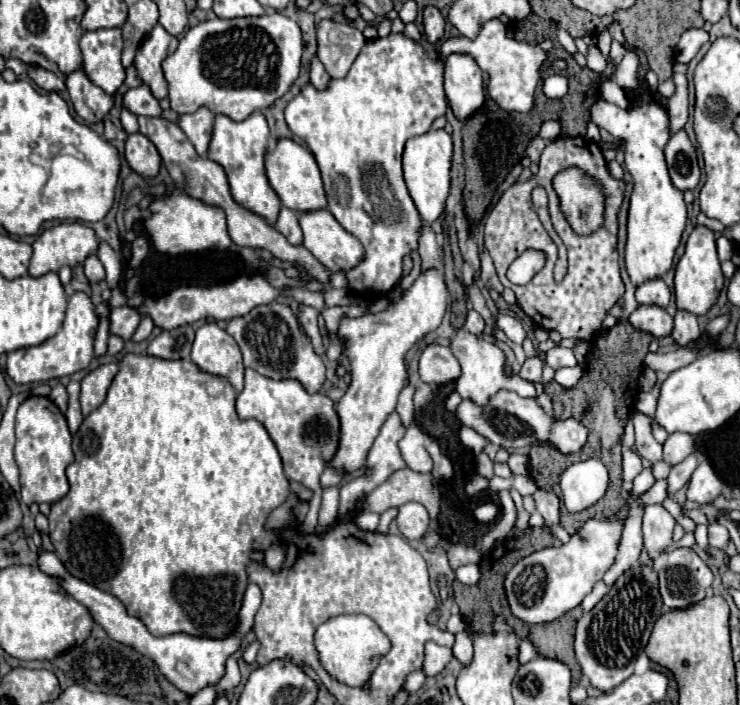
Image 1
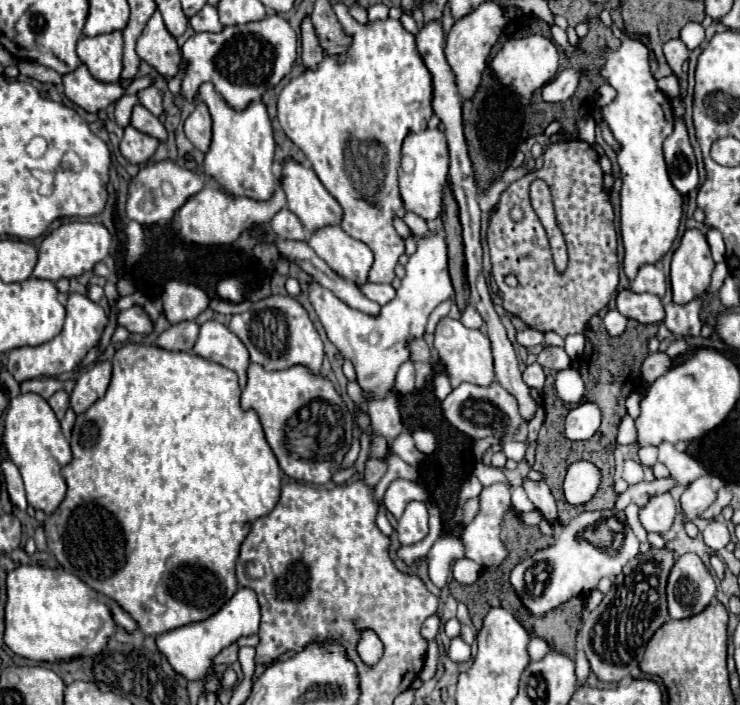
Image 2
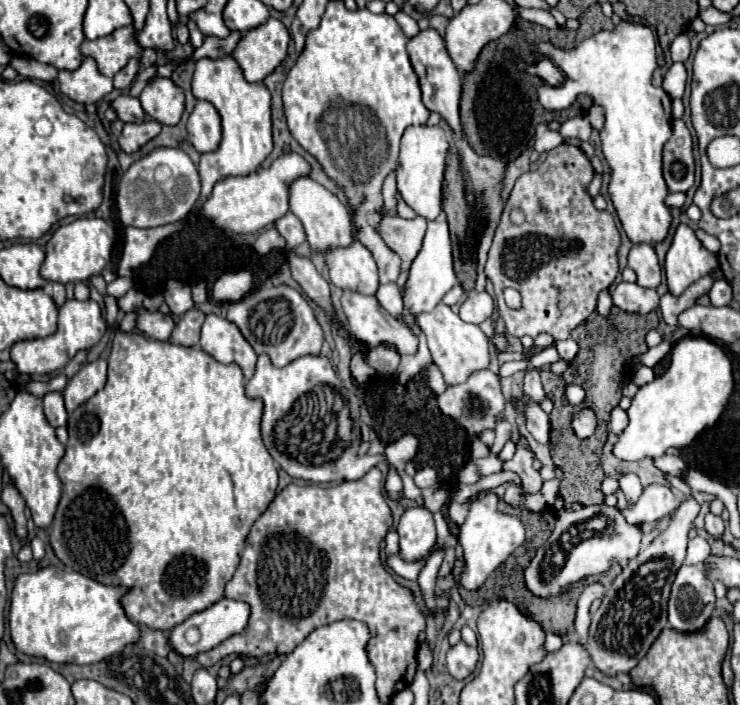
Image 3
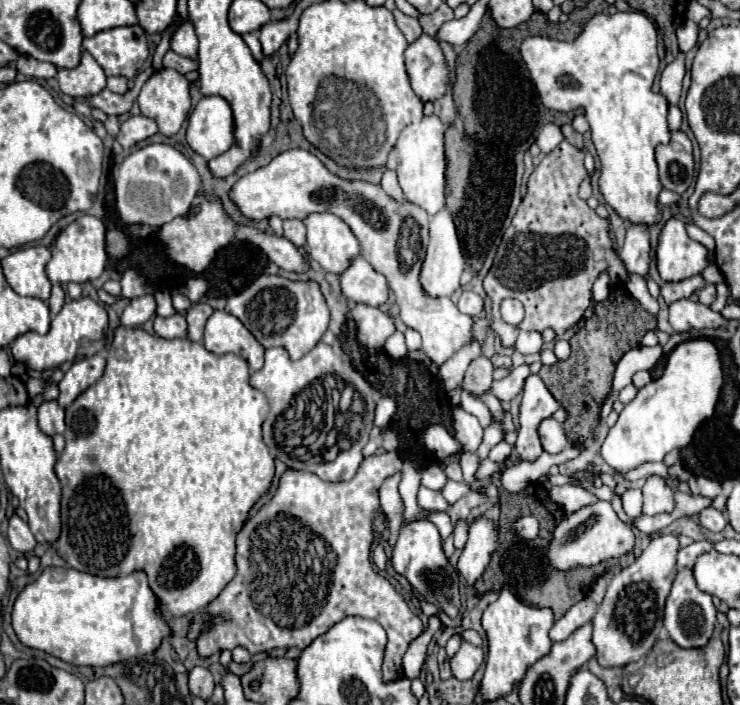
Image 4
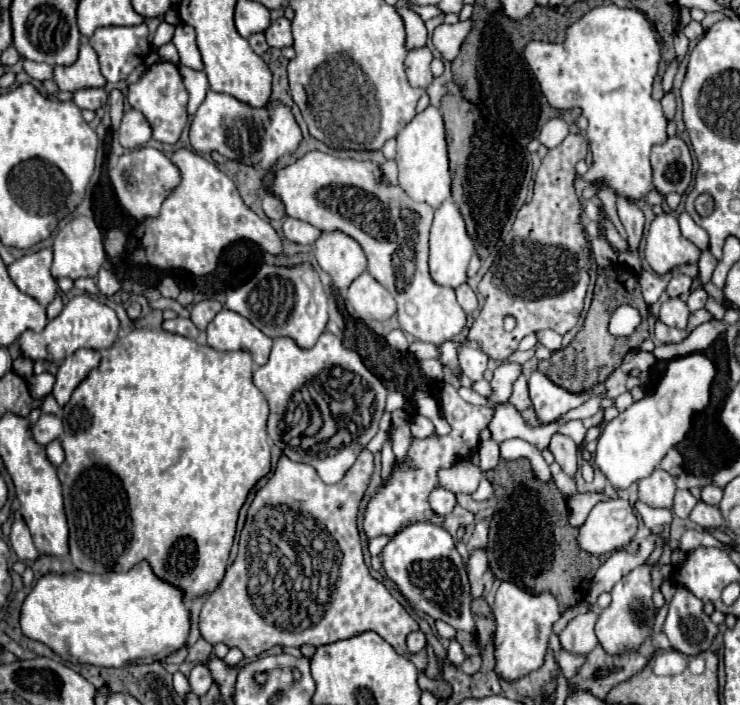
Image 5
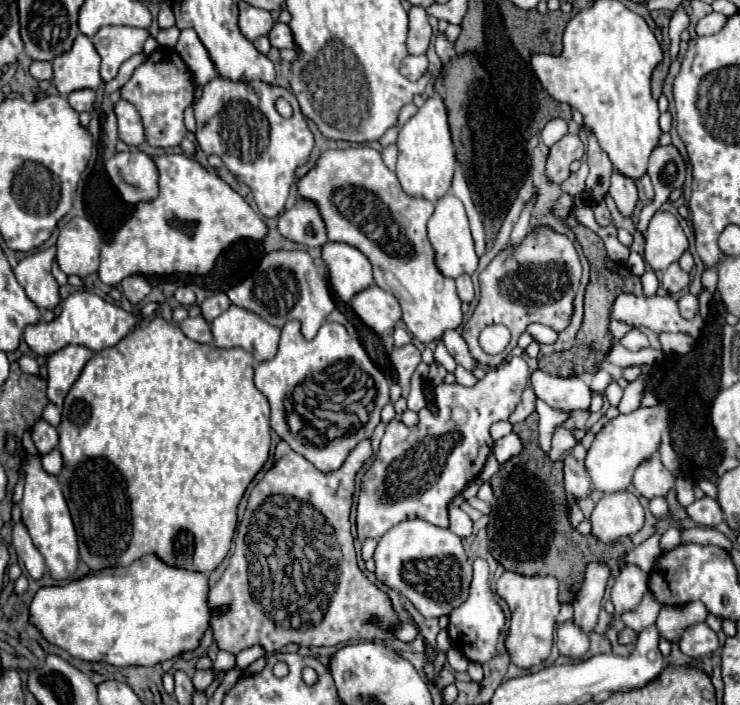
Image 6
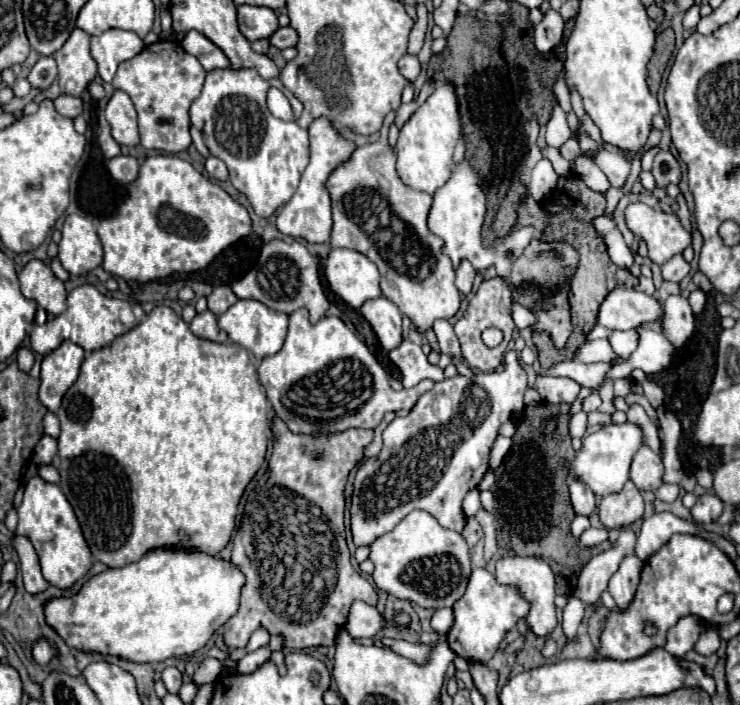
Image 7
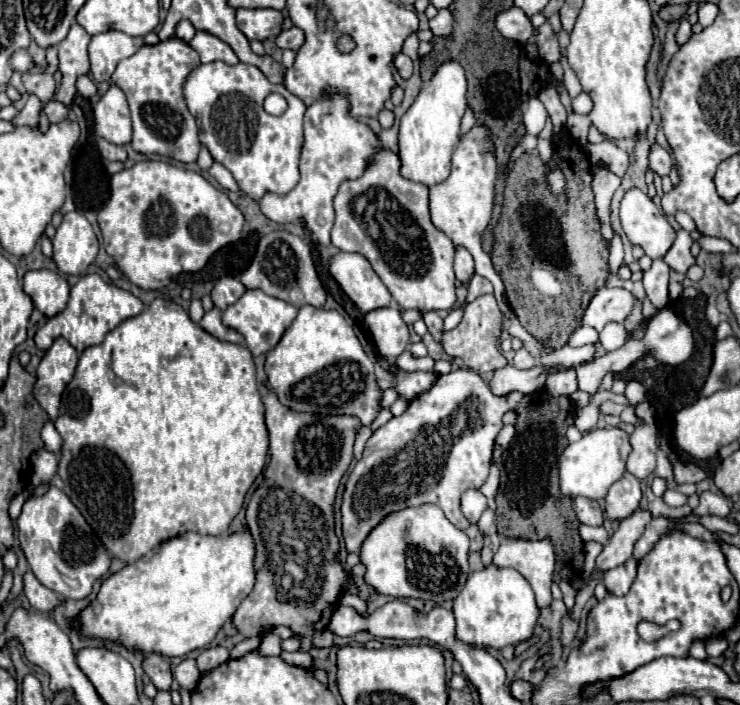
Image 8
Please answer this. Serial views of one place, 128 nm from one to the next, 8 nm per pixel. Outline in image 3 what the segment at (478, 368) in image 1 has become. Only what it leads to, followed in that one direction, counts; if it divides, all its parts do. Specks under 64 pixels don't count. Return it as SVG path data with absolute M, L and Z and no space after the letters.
M440 302L432 312L418 314L414 320L416 326L420 326L420 330L426 334L432 360L440 368L448 386L460 384L460 380L466 380L468 372L476 372L476 368L488 368L488 336L476 324L464 322L444 302Z

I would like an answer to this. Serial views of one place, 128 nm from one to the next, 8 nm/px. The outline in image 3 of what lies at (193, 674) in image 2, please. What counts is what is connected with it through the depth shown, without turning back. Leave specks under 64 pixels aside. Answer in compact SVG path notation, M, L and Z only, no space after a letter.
M222 598L216 604L212 604L210 608L196 612L190 618L186 618L182 624L178 624L172 630L170 646L182 656L196 656L196 652L206 652L208 648L214 648L216 644L220 644L220 640L226 640L228 636L242 632L246 628L246 624L248 624L248 604Z

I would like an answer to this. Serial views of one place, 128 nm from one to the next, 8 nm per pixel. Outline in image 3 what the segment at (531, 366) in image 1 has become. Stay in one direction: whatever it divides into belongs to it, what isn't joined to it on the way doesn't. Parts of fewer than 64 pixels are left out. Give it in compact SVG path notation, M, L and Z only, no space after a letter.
M532 370L532 372L526 372L526 378L524 378L524 394L534 400L536 404L540 404L546 394L542 390L542 384L540 384L540 372L538 370Z

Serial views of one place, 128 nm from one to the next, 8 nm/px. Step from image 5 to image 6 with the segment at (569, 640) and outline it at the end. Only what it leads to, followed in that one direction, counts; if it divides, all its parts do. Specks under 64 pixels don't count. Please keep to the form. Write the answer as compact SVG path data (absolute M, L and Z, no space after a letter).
M590 562L584 572L584 582L572 602L574 620L584 628L584 632L592 632L598 622L598 612L602 608L602 598L606 584L612 576L612 570L606 562Z

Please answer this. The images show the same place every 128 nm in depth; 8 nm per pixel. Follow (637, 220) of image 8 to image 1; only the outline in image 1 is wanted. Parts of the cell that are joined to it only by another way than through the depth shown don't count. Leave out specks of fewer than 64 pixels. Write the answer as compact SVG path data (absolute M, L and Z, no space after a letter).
M696 226L692 230L692 234L688 236L682 258L676 264L676 276L674 276L676 306L678 306L678 310L696 312L698 316L706 314L710 310L710 306L716 302L722 286L724 286L724 276L720 270L718 254L716 254L716 236L706 226Z

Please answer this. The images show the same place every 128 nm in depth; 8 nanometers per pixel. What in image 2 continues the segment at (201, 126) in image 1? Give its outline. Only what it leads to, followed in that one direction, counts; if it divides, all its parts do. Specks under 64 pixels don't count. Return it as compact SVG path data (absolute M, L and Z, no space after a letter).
M198 102L194 112L184 122L186 138L200 150L208 152L210 140L212 140L212 118L208 112L208 106L204 102Z

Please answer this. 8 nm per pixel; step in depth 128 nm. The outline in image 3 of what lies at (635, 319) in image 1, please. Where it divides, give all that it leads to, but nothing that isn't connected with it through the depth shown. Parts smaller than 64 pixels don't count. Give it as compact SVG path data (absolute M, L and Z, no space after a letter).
M620 282L614 288L614 306L626 312L652 312L658 308L658 294L652 288L642 288L638 284Z

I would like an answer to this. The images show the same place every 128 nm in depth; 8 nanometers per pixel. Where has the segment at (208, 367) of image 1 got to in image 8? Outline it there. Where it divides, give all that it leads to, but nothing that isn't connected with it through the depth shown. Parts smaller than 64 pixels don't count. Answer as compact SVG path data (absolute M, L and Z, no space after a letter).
M256 288L256 290L246 290L240 296L238 302L228 306L222 312L222 320L224 320L224 326L238 330L246 338L246 346L252 352L252 356L262 356L262 354L266 354L268 350L272 350L278 344L280 336L292 324L296 314L298 314L298 308L294 308L292 304L288 304L288 302L280 300L280 298L268 296L268 294L264 294L262 290Z

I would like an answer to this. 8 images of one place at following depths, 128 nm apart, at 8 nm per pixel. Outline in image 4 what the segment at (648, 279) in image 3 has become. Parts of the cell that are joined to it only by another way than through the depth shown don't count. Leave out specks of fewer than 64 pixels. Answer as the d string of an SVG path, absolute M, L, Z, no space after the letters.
M628 224L624 246L618 252L628 274L648 276L650 268L650 240L644 224Z

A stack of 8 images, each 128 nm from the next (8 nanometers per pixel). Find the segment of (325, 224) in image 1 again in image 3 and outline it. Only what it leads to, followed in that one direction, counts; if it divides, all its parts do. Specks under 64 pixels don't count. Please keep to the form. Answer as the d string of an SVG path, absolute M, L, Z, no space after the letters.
M354 242L352 248L332 248L326 252L326 264L330 268L330 280L340 290L352 290L364 296L378 292L378 268L372 252Z

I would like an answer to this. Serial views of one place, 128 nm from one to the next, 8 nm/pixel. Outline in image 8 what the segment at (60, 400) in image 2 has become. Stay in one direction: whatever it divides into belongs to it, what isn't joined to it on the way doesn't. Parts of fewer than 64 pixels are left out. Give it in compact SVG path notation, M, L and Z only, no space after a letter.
M42 448L30 456L30 464L32 464L32 476L30 476L32 486L48 484L56 476L58 456Z

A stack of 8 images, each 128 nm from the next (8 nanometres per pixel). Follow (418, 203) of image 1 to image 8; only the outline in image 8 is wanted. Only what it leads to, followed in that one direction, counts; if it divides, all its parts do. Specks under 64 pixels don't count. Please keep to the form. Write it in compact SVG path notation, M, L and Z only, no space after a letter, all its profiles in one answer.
M444 62L438 72L422 86L420 94L400 120L400 162L402 176L426 186L440 184L448 178L450 158L460 136L460 120L468 106L466 76L458 62Z

